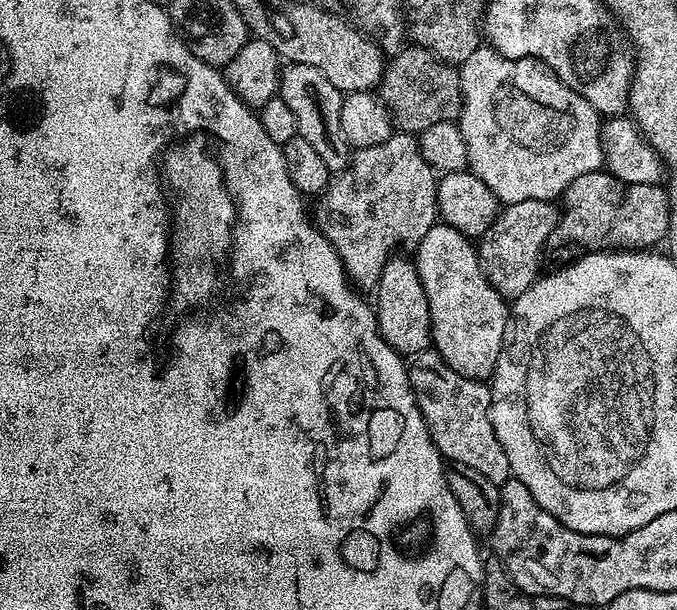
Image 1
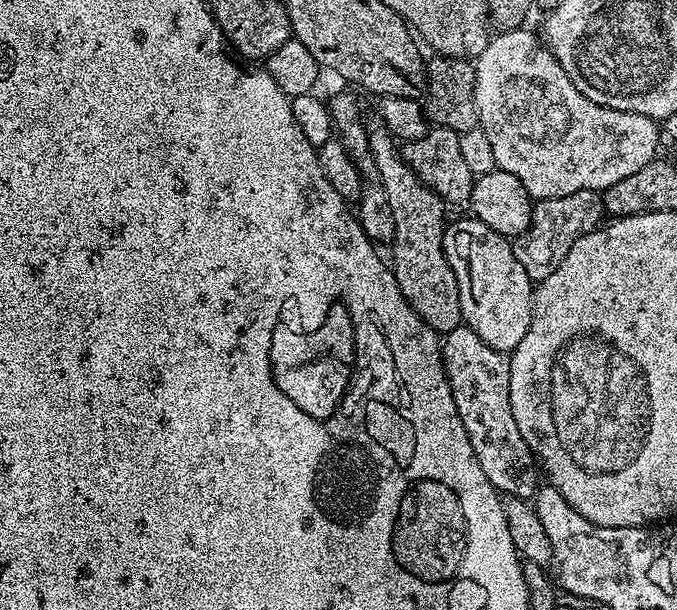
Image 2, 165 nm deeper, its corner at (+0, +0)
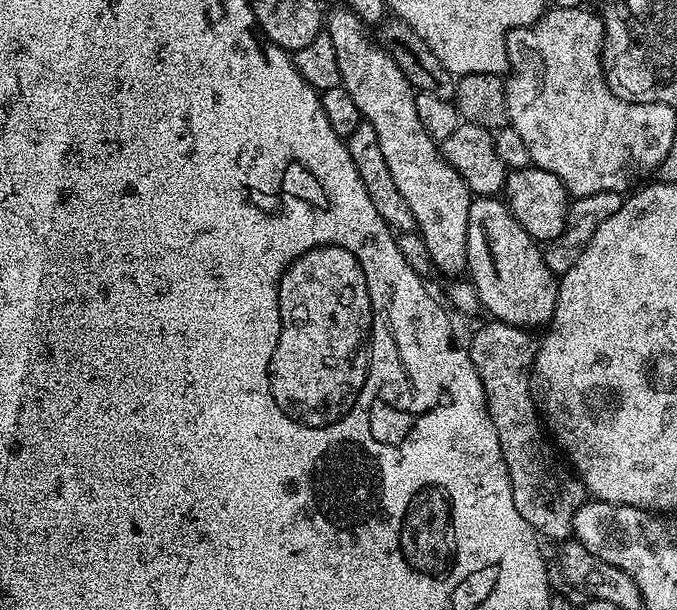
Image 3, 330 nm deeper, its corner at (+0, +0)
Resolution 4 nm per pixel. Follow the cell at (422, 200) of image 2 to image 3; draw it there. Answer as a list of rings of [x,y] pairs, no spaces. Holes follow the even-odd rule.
[[[327,13],[326,34],[334,42],[334,54],[338,57],[338,74],[340,87],[354,98],[354,106],[358,106],[363,123],[374,126],[374,134],[378,134],[378,146],[382,149],[382,158],[386,158],[386,166],[390,170],[390,178],[394,178],[394,186],[402,198],[406,198],[406,206],[410,206],[410,214],[414,214],[416,232],[422,242],[426,242],[426,250],[430,250],[432,267],[437,273],[445,272],[448,278],[456,278],[467,269],[468,251],[466,250],[466,230],[470,218],[470,206],[473,202],[472,191],[466,186],[462,174],[454,170],[443,158],[437,141],[422,126],[415,105],[417,93],[412,83],[402,74],[398,62],[375,39],[368,37],[369,25],[359,20],[354,13]]]

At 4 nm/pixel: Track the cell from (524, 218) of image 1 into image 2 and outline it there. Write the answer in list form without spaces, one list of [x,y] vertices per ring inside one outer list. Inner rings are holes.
[[[578,190],[578,194],[535,201],[531,226],[523,234],[515,237],[512,245],[522,270],[526,270],[533,282],[550,278],[550,274],[554,274],[554,270],[562,266],[562,258],[570,254],[570,246],[574,246],[576,239],[601,227],[605,216],[603,195],[594,190]]]

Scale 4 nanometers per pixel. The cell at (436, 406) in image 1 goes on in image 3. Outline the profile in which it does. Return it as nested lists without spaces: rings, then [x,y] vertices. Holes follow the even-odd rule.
[[[489,319],[487,323],[473,334],[472,344],[469,343],[467,349],[468,355],[472,357],[474,366],[478,370],[482,390],[486,394],[488,413],[494,422],[494,430],[498,430],[502,458],[510,474],[514,506],[518,506],[518,514],[522,514],[522,518],[526,518],[526,522],[530,522],[530,526],[541,537],[549,536],[550,539],[556,540],[555,542],[563,542],[573,535],[574,514],[586,503],[586,489],[580,477],[574,474],[573,469],[567,463],[559,464],[556,461],[557,453],[554,451],[553,441],[546,435],[546,428],[542,423],[532,382],[532,367],[536,361],[537,341],[527,328],[515,328],[501,320]]]

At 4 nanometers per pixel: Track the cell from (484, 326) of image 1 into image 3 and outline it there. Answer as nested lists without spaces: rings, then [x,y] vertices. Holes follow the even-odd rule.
[[[476,198],[470,206],[470,218],[466,230],[466,250],[468,251],[467,275],[472,285],[478,290],[483,311],[493,320],[501,320],[515,328],[529,330],[543,329],[551,320],[558,302],[557,273],[546,266],[541,245],[514,218],[514,214],[500,198]]]

